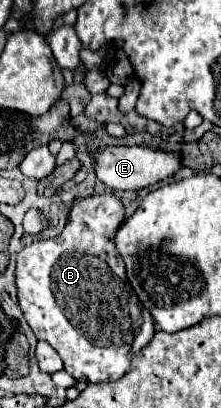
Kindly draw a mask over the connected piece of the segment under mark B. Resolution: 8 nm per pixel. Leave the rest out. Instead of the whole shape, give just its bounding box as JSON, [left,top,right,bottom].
[16,196,156,384]

